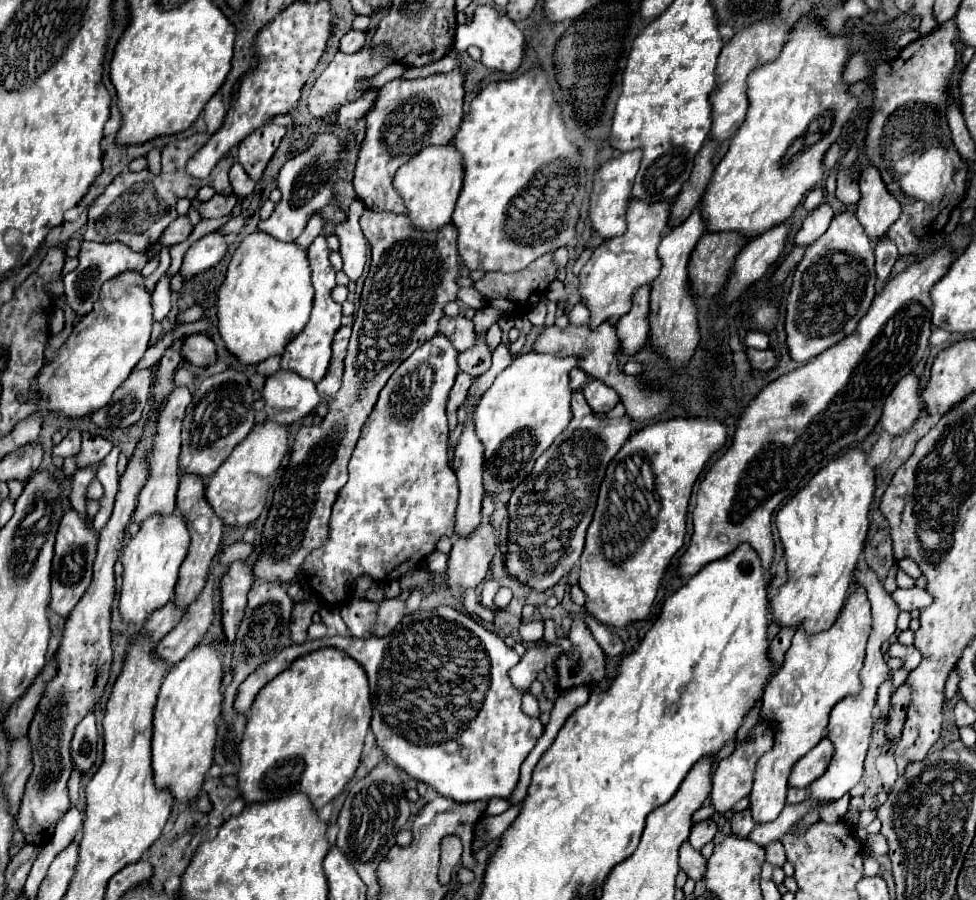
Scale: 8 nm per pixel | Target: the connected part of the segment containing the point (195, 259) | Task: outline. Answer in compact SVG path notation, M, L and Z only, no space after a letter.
M210 232L206 236L202 236L196 244L192 244L192 248L184 254L184 262L182 262L182 276L188 280L208 268L212 268L214 264L218 264L228 252L228 244L226 244L226 236L220 232Z

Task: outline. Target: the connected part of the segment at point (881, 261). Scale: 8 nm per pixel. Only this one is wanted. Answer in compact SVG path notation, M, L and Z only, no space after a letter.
M880 238L880 240L876 240L874 250L876 250L876 274L882 282L886 282L894 262L898 260L898 248L892 240Z

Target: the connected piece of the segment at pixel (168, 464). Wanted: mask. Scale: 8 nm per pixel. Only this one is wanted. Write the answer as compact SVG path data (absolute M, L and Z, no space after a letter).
M184 386L176 388L172 392L172 396L168 396L168 400L160 412L156 442L154 442L154 450L150 452L150 478L138 496L138 506L134 512L136 522L142 522L144 518L148 518L152 514L170 514L176 510L176 490L178 490L178 482L180 482L180 476L178 476L180 428L182 428L184 410L190 404L190 400L192 400L192 394L188 388L184 388Z

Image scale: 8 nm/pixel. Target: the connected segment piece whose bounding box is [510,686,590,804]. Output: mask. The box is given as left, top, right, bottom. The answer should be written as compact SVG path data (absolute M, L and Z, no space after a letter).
M576 686L576 688L564 690L564 692L558 696L558 700L556 700L556 704L554 704L554 708L552 708L552 712L550 712L550 722L548 722L548 726L546 726L542 738L538 740L538 744L536 744L534 750L530 752L528 760L522 764L522 776L520 776L518 788L514 790L514 796L510 798L512 804L524 800L526 788L528 788L528 784L530 784L530 776L532 776L532 770L534 770L536 762L540 760L540 756L544 754L544 750L554 742L554 738L556 738L558 730L562 728L562 724L566 722L566 718L568 718L576 708L582 706L582 700L588 700L588 694L590 694L590 688L588 688L588 686Z

